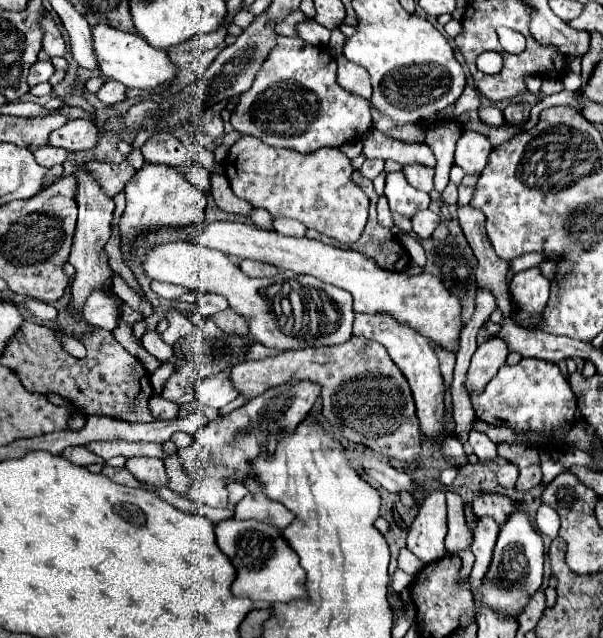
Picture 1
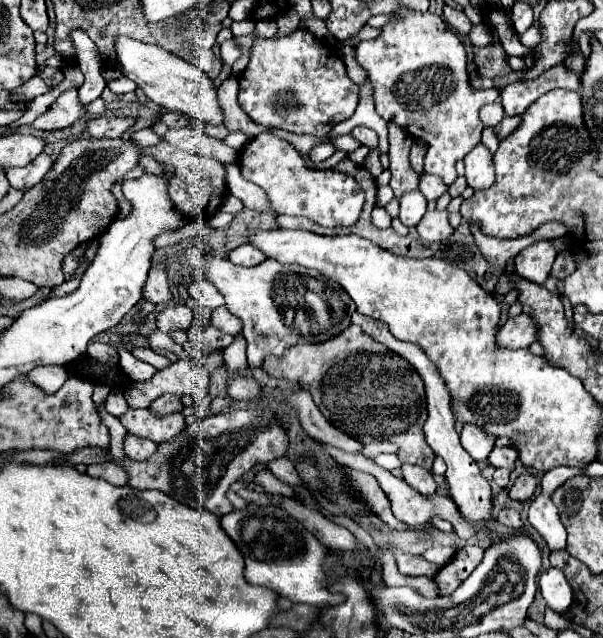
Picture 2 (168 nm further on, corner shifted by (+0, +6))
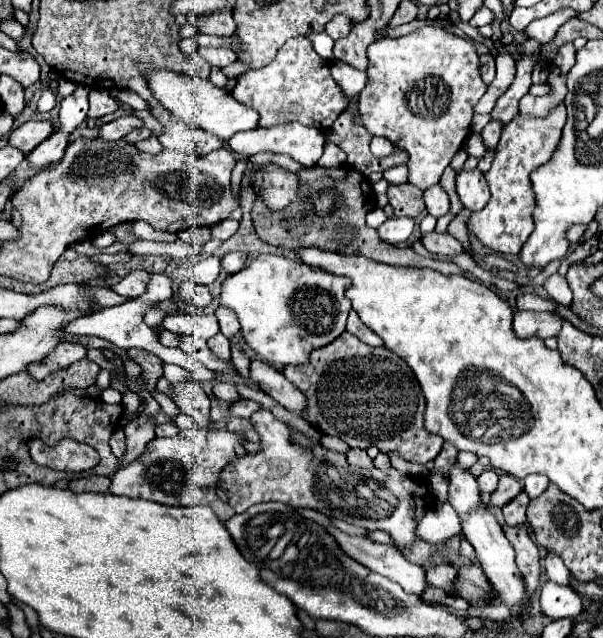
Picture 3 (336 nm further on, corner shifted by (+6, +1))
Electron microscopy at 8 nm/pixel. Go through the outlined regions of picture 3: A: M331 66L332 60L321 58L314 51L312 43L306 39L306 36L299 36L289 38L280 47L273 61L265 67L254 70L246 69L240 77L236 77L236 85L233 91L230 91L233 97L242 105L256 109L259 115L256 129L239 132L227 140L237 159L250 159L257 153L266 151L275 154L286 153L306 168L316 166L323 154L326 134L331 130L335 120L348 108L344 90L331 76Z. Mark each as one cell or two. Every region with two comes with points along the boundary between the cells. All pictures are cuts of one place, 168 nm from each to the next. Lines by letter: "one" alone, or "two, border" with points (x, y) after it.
A: two, border (258, 126), (266, 127), (286, 122), (300, 122), (305, 125), (318, 127), (325, 134)

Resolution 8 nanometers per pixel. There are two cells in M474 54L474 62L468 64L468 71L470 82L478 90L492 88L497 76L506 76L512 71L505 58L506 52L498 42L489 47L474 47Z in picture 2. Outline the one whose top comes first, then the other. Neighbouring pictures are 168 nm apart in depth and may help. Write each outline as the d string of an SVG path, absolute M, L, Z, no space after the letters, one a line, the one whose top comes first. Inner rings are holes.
M498 42L489 47L474 47L474 54L473 63L478 67L480 75L495 79L497 76L506 76L512 71L505 58L506 52Z
M474 63L468 64L468 71L470 75L470 82L472 82L474 88L478 90L485 90L494 86L494 78L480 75L480 73L478 73L478 67L476 67Z

